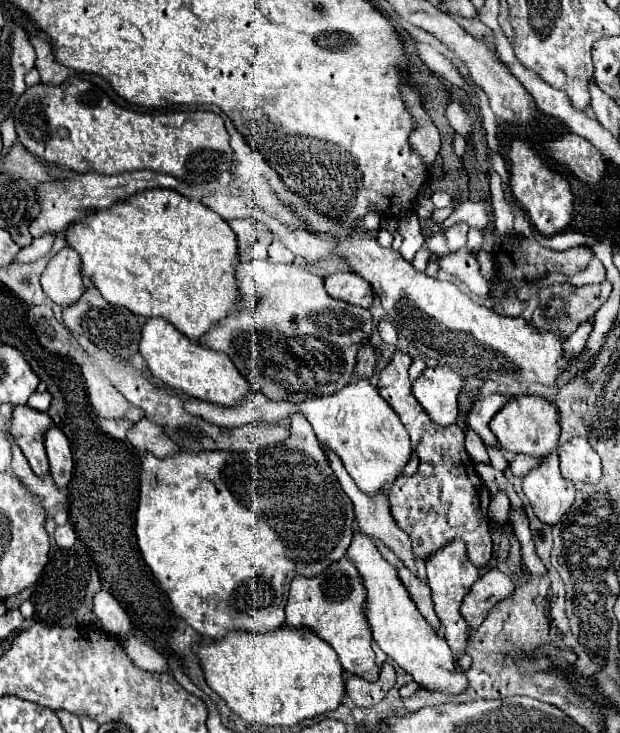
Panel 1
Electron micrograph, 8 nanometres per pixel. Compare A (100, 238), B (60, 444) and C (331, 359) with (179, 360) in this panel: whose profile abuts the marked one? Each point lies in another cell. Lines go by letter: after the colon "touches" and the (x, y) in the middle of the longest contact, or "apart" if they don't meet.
A: touches (175, 328)
B: apart
C: touches (231, 361)

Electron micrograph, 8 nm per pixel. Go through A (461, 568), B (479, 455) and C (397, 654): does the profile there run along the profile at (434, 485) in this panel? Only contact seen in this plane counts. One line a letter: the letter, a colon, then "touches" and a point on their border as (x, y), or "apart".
A: touches (464, 548)
B: touches (466, 449)
C: apart

